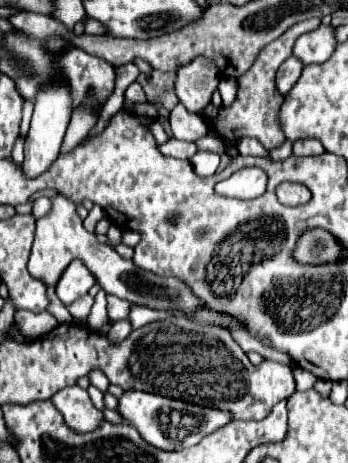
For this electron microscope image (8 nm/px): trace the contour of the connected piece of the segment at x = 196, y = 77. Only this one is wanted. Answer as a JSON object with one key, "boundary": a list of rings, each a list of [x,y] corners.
{"boundary":[[[198,57],[178,71],[176,95],[190,113],[202,113],[212,99],[222,75],[210,59]]]}

